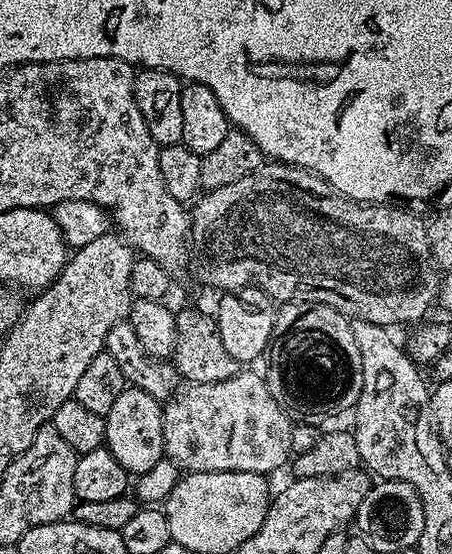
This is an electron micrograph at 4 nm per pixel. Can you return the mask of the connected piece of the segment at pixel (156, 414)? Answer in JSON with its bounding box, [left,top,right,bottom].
[105,388,165,476]

